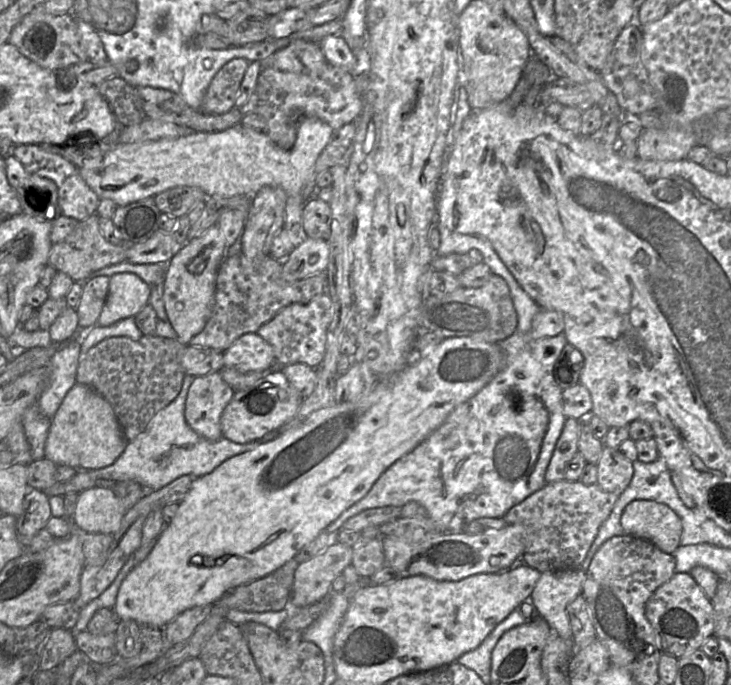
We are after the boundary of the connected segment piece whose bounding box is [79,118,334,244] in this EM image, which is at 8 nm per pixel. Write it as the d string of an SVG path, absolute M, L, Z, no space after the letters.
M316 118L306 119L299 127L294 146L290 150L277 147L265 132L238 124L222 132L187 132L174 139L145 141L132 144L113 144L105 150L96 168L79 168L82 178L100 199L110 199L118 206L154 198L175 187L200 188L207 196L230 198L256 195L265 186L282 188L287 195L283 228L298 244L302 237L302 211L305 205L304 188L314 170L315 163L330 141L334 131Z

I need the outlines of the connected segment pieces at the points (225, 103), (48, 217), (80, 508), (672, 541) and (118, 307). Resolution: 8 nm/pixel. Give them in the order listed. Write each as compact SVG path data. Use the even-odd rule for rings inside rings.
M234 59L222 67L206 90L200 111L207 115L222 115L233 109L249 64L245 59Z
M11 154L4 160L7 180L18 196L23 213L50 222L61 216L54 181L28 173Z
M93 487L79 493L72 522L88 533L115 534L127 510L107 487Z
M634 500L625 507L620 523L627 535L648 540L665 553L672 554L680 546L681 519L663 503Z
M118 273L110 278L105 305L98 326L110 326L129 317L135 317L148 303L151 286L133 273Z

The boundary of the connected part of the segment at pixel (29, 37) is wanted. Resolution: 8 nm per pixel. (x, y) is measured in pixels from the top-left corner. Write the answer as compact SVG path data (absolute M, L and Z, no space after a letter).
M43 5L35 7L20 20L12 29L8 42L16 46L28 59L52 71L89 60L81 48L76 18L71 13L50 14Z

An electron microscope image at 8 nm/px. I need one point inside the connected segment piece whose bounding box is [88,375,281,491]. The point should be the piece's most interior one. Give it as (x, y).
(169, 448)

